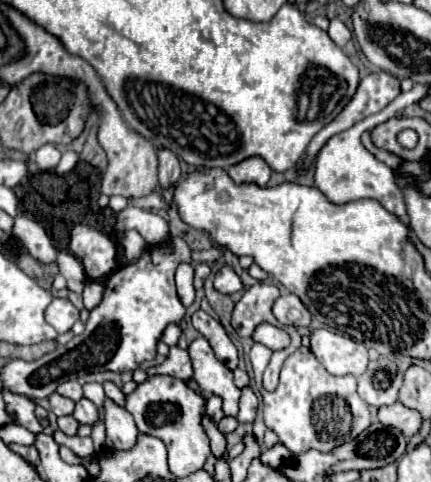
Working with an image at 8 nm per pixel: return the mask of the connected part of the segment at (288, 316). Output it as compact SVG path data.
M282 294L274 302L274 316L278 318L278 322L292 324L296 328L308 328L312 320L312 314L296 294Z

